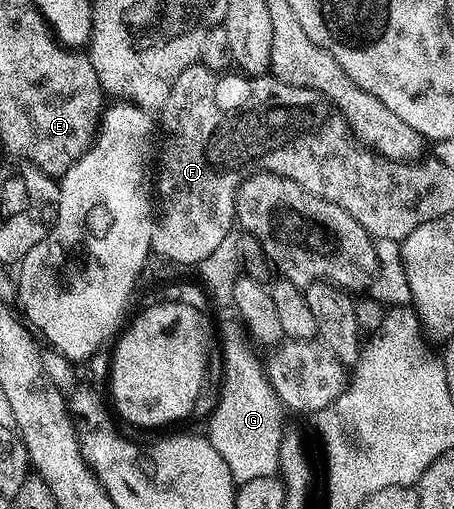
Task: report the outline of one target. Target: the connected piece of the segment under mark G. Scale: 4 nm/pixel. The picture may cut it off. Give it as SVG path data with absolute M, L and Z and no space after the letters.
M243 327L232 328L224 336L224 385L220 401L208 420L208 441L222 454L237 485L254 478L275 476L280 464L280 411L282 405L268 380L265 365L252 353L253 345Z

